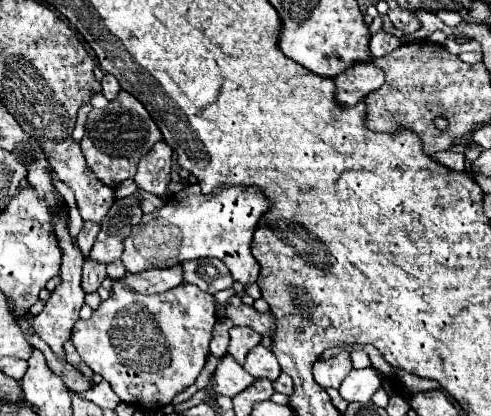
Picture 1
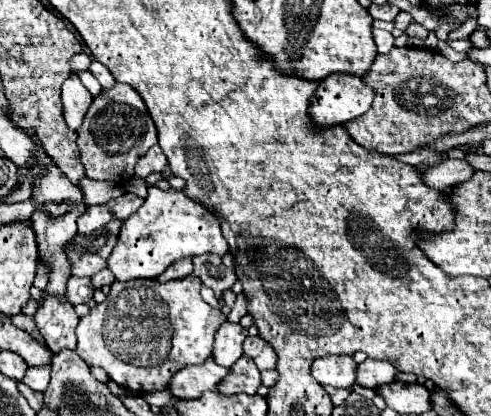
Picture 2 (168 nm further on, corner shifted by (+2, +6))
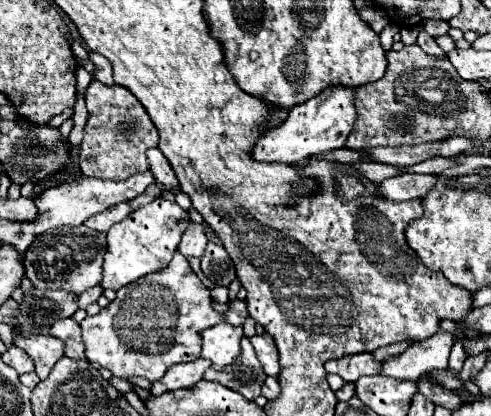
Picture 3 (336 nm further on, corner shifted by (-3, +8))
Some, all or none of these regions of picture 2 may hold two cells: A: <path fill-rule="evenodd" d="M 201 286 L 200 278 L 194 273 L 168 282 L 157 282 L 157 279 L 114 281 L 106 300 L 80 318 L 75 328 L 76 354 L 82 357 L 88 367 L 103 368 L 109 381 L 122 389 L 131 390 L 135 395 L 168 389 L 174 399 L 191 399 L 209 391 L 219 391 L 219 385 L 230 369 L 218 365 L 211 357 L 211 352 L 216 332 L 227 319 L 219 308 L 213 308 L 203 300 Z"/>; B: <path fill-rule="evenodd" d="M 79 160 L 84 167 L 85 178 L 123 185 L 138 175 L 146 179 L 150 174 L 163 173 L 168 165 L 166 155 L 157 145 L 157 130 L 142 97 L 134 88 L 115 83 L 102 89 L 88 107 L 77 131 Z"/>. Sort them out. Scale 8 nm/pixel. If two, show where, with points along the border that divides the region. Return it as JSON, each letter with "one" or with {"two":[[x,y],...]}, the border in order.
{"A":{"two":[[210,357],[207,357],[201,363],[189,364],[179,369],[169,379],[167,388]]},"B":{"two":[[156,145],[152,145],[135,162],[133,167],[135,174]]}}

